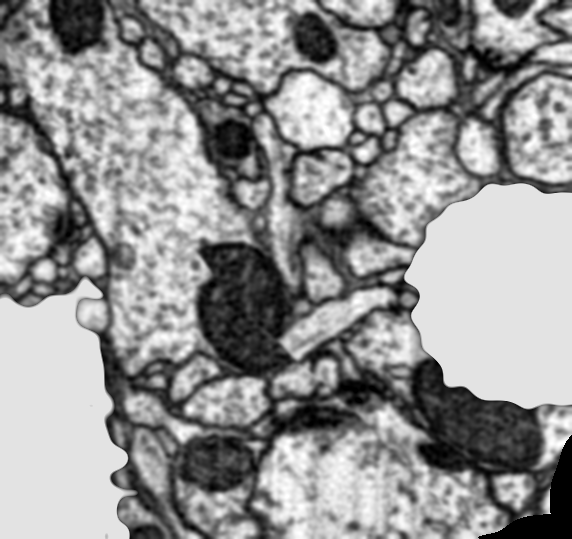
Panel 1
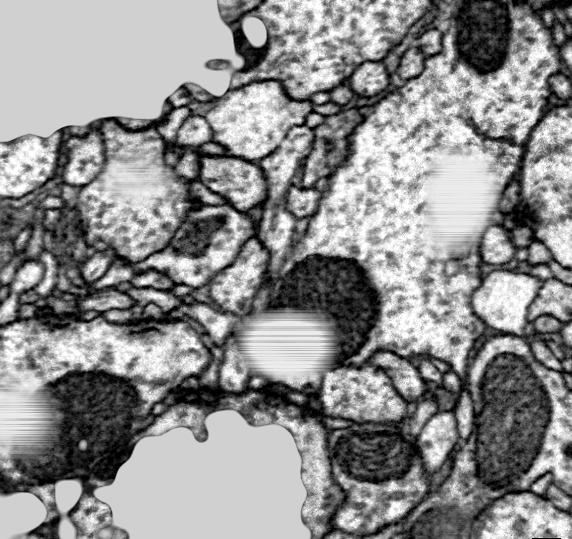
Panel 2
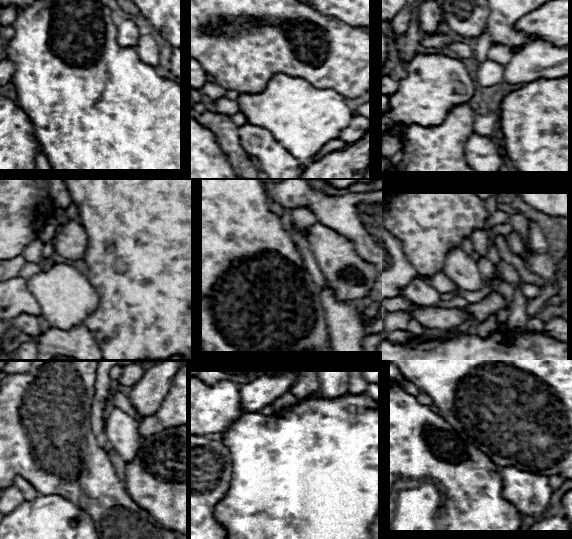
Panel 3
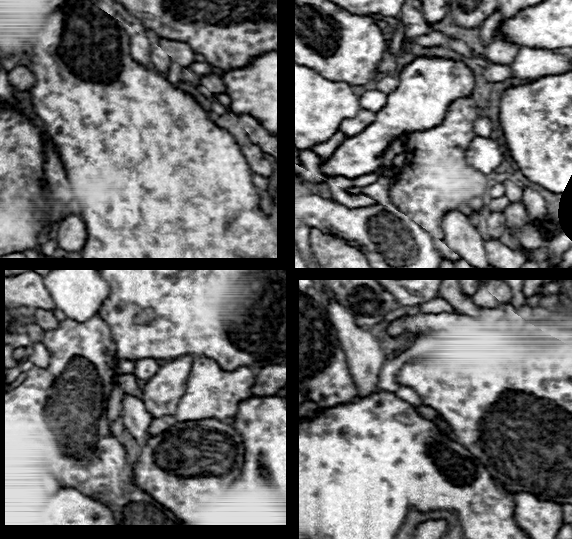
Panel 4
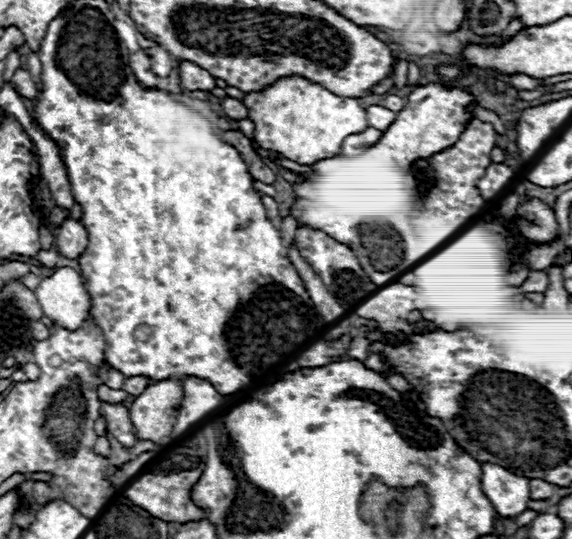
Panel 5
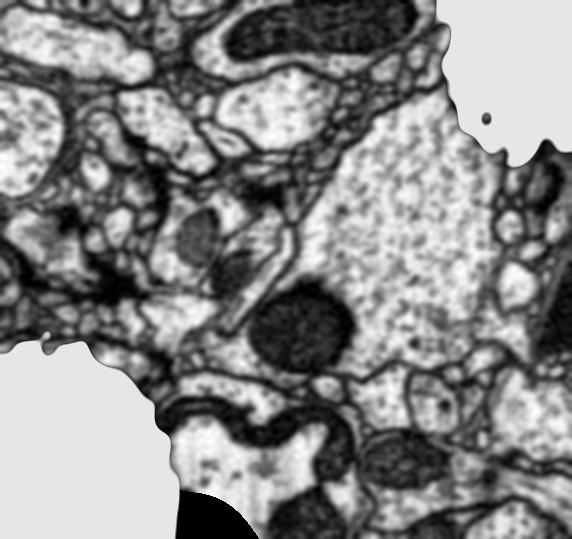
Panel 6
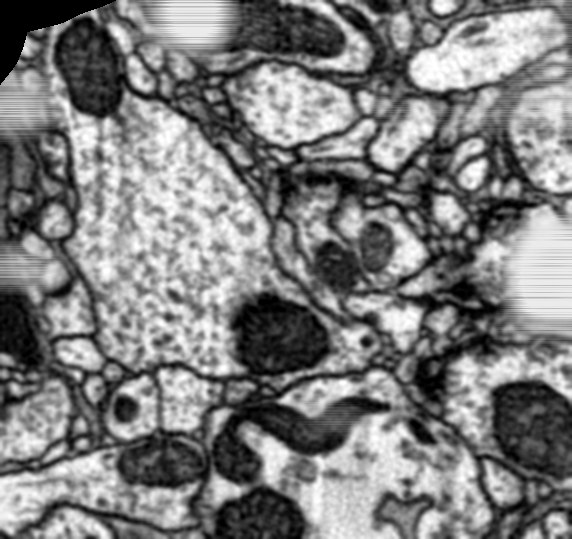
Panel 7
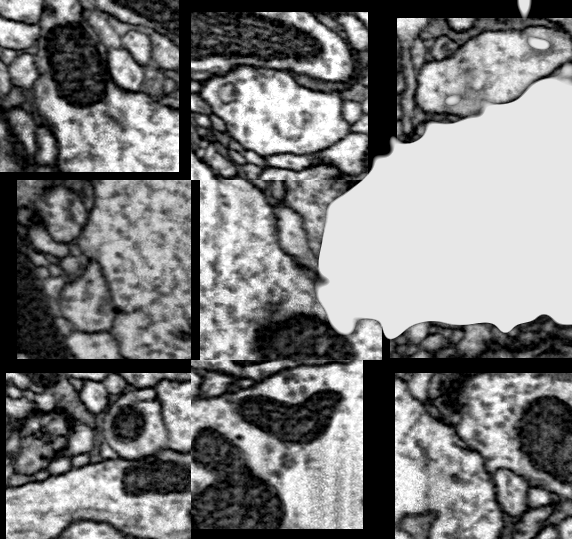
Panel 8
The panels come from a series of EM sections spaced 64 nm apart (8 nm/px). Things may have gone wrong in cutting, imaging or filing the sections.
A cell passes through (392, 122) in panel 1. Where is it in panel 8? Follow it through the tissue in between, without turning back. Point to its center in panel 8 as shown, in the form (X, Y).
(351, 110)

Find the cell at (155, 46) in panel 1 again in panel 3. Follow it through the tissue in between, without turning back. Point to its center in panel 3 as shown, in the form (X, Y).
(148, 50)

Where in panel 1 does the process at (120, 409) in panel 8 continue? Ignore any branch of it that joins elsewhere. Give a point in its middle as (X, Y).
(200, 369)

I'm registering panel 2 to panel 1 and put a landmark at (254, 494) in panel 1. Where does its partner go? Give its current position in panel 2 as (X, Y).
(328, 484)

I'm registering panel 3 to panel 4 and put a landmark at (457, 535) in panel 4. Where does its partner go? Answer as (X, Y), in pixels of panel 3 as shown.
(441, 506)

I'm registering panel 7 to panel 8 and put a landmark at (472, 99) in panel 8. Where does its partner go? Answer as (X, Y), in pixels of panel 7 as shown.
(457, 81)

